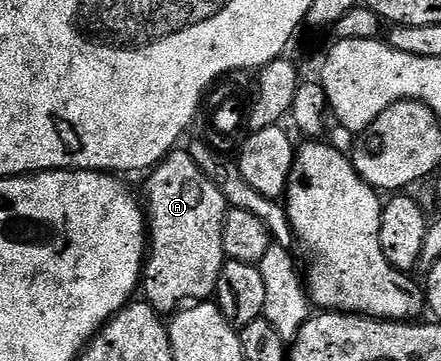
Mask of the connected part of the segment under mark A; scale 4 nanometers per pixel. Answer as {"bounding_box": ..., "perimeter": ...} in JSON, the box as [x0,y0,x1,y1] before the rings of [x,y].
{"bounding_box":[143,151,227,315],"perimeter":[[[174,151],[169,154],[168,158],[156,166],[148,174],[149,182],[145,185],[145,197],[147,202],[147,217],[151,222],[151,252],[148,254],[143,270],[143,297],[149,302],[149,306],[162,315],[172,315],[177,312],[178,308],[184,306],[186,303],[200,303],[208,301],[216,294],[217,285],[221,282],[221,273],[225,270],[226,255],[225,255],[225,215],[227,206],[225,204],[225,197],[219,191],[219,187],[215,187],[215,183],[205,174],[197,164],[193,162],[192,152]]]}

